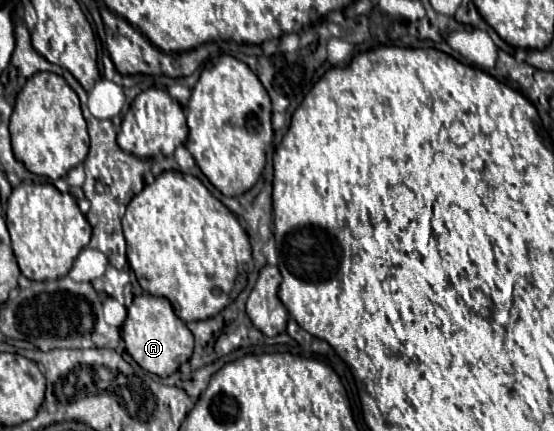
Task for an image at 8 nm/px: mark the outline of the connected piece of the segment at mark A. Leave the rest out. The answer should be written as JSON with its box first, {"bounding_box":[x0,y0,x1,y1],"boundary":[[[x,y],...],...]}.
{"bounding_box":[120,293,194,377],"boundary":[[[148,293],[134,297],[132,305],[128,307],[126,321],[120,327],[120,333],[122,333],[122,339],[126,343],[128,355],[144,371],[150,371],[158,377],[168,377],[174,371],[178,371],[178,367],[190,359],[192,349],[194,349],[194,335],[176,317],[170,301],[164,297],[148,295]]]}

